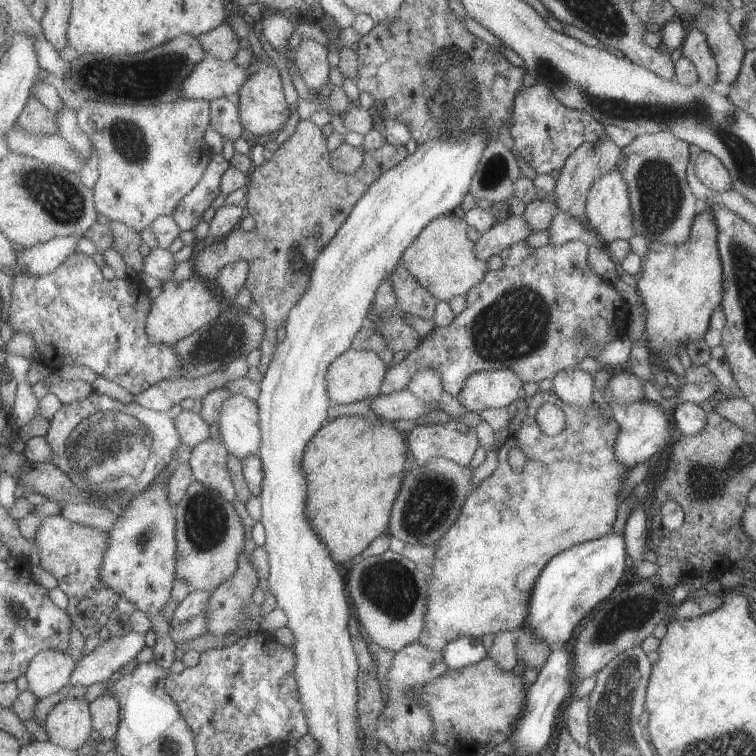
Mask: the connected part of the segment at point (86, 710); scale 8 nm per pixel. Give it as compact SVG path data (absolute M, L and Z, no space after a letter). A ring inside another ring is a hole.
M75 698L59 701L47 714L43 726L52 743L70 751L81 749L96 730L90 704Z

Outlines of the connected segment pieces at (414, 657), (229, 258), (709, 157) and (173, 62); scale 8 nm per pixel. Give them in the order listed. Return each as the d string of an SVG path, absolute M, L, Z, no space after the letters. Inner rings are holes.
M417 641L400 648L393 657L391 667L386 675L388 687L388 704L382 708L376 726L378 742L384 742L385 746L393 753L401 751L427 751L429 742L423 744L423 740L432 740L432 724L426 707L417 705L408 692L416 686L425 684L447 670L441 651L432 651L421 646Z
M300 119L296 124L290 139L284 142L273 157L263 166L255 167L250 176L250 185L244 203L256 220L251 232L242 228L233 231L226 240L200 246L193 255L194 269L199 276L207 280L218 280L221 270L231 263L247 261L250 264L247 288L252 292L254 302L261 308L264 315L265 332L261 346L261 363L259 372L264 376L270 367L277 350L277 332L285 326L291 309L302 299L311 282L312 269L322 250L337 236L339 229L350 217L352 206L357 199L377 180L387 169L393 169L405 157L404 146L391 146L385 143L374 151L364 151L361 166L351 174L340 173L331 164L332 150L328 138L323 134L323 128L311 121Z
M701 151L694 160L694 174L703 186L713 192L732 190L731 175L713 153Z
M182 34L147 54L113 56L95 53L79 55L72 61L72 72L64 80L77 100L99 101L114 105L172 103L182 96L182 88L197 65L209 54L198 37Z

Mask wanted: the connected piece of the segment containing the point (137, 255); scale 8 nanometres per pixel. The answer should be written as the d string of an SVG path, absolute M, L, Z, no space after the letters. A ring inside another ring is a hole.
M111 221L110 225L114 243L112 248L131 266L138 274L142 274L144 257L139 248L144 243L142 234L134 228L129 228L125 223Z

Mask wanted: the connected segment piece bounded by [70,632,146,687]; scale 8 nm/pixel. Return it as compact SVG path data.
M129 632L123 637L110 636L90 653L77 661L70 684L91 686L95 682L107 682L115 670L129 664L146 645L146 635Z

